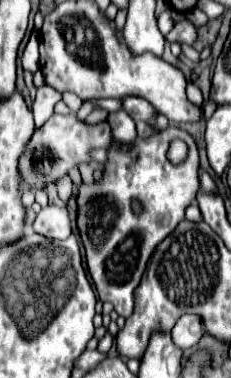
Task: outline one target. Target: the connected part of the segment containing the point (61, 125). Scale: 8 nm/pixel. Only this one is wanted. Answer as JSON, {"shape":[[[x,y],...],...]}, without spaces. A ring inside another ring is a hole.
{"shape":[[[70,112],[66,116],[60,116],[60,114],[54,114],[42,128],[34,130],[32,138],[30,138],[30,144],[22,156],[22,162],[20,162],[20,172],[22,172],[22,184],[26,184],[28,188],[54,188],[56,182],[64,176],[68,176],[68,172],[72,168],[80,168],[80,164],[90,164],[92,162],[92,156],[90,152],[96,150],[96,148],[110,148],[112,144],[112,128],[110,124],[104,120],[104,122],[98,122],[98,124],[88,124],[84,120],[80,120],[76,116],[76,112]],[[44,152],[50,152],[52,158],[54,158],[54,164],[50,170],[44,170],[42,166],[34,166],[32,158],[34,156],[44,156]]]}

